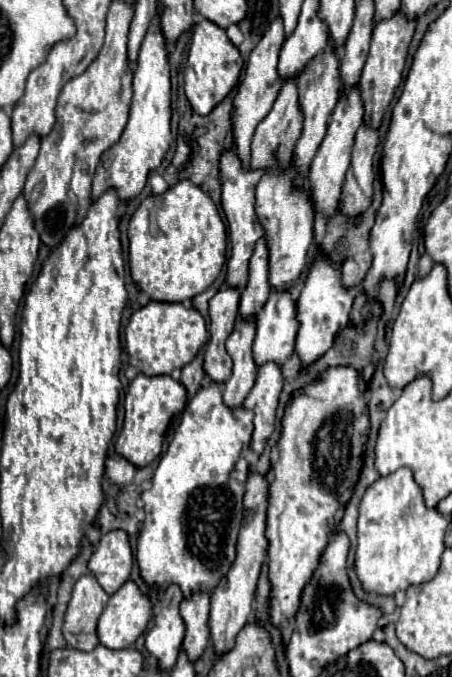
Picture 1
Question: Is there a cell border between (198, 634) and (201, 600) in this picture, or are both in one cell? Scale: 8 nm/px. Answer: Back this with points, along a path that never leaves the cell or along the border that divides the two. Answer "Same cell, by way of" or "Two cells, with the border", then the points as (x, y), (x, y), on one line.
Same cell, by way of (195, 632), (198, 622)

